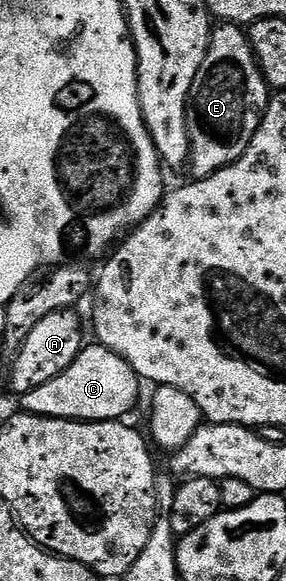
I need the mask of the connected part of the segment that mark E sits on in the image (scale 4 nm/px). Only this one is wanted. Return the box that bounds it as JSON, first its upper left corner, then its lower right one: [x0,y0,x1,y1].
[187,24,269,178]

